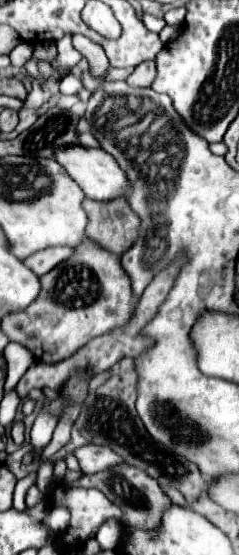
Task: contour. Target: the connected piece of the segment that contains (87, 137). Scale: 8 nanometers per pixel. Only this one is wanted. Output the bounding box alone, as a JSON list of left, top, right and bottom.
[78,122,100,148]

